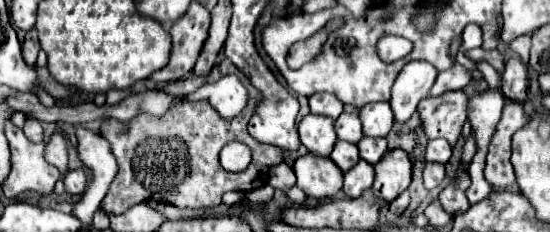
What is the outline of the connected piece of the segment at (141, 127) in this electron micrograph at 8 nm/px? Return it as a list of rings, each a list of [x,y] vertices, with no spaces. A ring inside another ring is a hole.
[[[242,80],[249,92],[248,106],[243,110],[240,116],[226,120],[222,118],[206,100],[202,102],[180,102],[178,106],[174,106],[174,110],[168,110],[162,118],[150,118],[150,114],[140,114],[138,118],[132,120],[132,124],[118,122],[108,126],[106,130],[106,138],[110,140],[112,152],[118,160],[118,174],[106,194],[106,198],[100,204],[100,210],[104,210],[106,214],[124,214],[126,210],[130,210],[132,206],[144,202],[144,200],[156,200],[156,202],[168,202],[174,204],[178,208],[192,208],[192,210],[208,210],[208,208],[216,208],[222,202],[222,194],[228,190],[240,190],[240,192],[250,192],[256,188],[266,186],[268,180],[268,170],[276,164],[282,162],[282,152],[274,146],[268,144],[260,144],[258,140],[254,140],[250,136],[246,126],[248,126],[249,119],[255,112],[256,106],[262,100],[260,92],[252,85],[247,85],[246,80]],[[238,140],[244,142],[252,148],[252,162],[244,172],[226,172],[220,162],[218,162],[218,154],[220,148],[224,148],[228,142]]]

